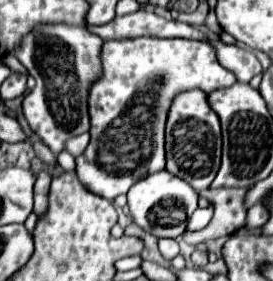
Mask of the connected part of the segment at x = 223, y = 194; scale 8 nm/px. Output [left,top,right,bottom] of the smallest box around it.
[184,189,248,245]

